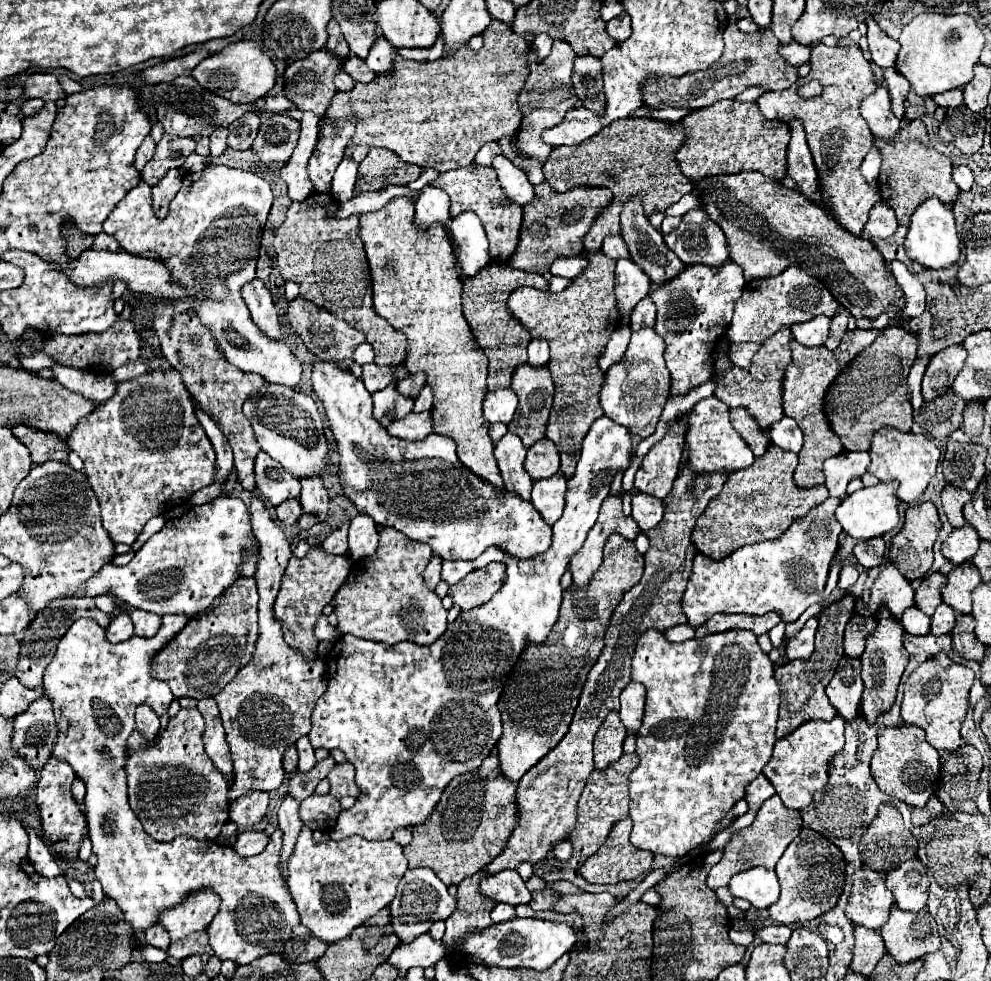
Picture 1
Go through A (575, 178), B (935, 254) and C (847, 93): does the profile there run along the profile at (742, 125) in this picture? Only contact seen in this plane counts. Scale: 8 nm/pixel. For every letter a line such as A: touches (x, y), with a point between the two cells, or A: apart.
A: touches (678, 150)
B: apart
C: touches (769, 118)

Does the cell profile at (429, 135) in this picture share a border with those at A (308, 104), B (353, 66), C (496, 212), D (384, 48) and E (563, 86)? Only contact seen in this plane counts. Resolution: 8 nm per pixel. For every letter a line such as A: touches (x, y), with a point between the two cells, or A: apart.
A: touches (330, 103)
B: touches (366, 82)
C: touches (456, 168)
D: touches (392, 70)
E: touches (523, 88)

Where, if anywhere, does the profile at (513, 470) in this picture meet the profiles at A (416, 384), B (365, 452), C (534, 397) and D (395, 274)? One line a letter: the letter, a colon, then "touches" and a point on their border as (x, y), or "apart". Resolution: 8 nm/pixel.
A: apart
B: touches (517, 495)
C: touches (519, 438)
D: touches (498, 467)

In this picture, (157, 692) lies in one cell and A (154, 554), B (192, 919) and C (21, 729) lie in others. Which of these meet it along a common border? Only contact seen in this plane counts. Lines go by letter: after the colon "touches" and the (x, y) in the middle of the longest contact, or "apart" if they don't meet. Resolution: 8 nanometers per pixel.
A: touches (176, 613)
B: touches (186, 897)
C: touches (55, 720)

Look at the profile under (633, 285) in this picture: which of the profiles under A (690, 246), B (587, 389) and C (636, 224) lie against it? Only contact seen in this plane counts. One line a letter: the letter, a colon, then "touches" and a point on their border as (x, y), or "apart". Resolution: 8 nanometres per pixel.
A: apart
B: touches (615, 293)
C: touches (642, 269)

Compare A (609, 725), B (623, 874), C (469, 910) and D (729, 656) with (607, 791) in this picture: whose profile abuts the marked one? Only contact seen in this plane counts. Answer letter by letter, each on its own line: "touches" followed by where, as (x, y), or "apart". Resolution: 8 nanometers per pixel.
A: touches (610, 764)
B: touches (603, 841)
C: touches (577, 803)
D: touches (628, 783)

